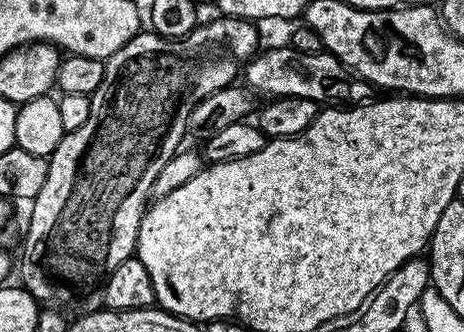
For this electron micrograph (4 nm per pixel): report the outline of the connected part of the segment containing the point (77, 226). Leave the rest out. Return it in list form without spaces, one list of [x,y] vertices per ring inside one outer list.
[[[217,17],[211,22],[203,21],[183,38],[161,38],[160,35],[153,32],[140,32],[135,38],[128,40],[128,44],[124,44],[124,48],[120,48],[120,52],[105,59],[106,71],[103,82],[96,88],[94,94],[90,95],[88,120],[84,120],[84,124],[80,124],[80,128],[71,130],[64,135],[57,148],[50,153],[48,180],[44,180],[44,188],[40,188],[40,192],[32,199],[31,206],[34,207],[30,210],[30,223],[26,226],[26,243],[22,246],[22,278],[20,278],[20,282],[43,307],[57,307],[66,312],[74,310],[75,315],[89,314],[90,311],[99,309],[102,306],[100,287],[117,266],[124,264],[124,260],[135,257],[138,244],[138,226],[142,222],[148,195],[151,193],[156,176],[160,176],[160,168],[164,168],[164,164],[168,164],[170,157],[177,154],[183,145],[182,137],[187,137],[186,121],[192,108],[197,102],[204,100],[204,96],[212,96],[212,92],[231,85],[237,79],[234,77],[237,74],[239,77],[243,73],[246,63],[259,49],[258,30],[254,27],[257,25],[253,21],[244,18]]]

